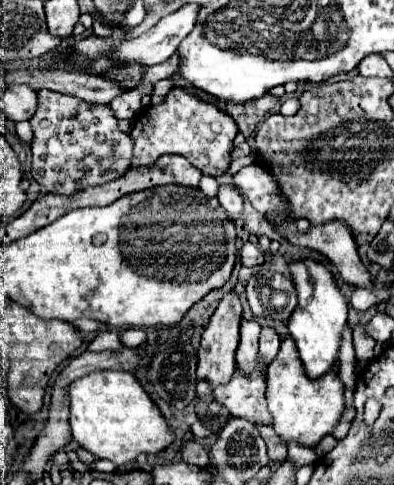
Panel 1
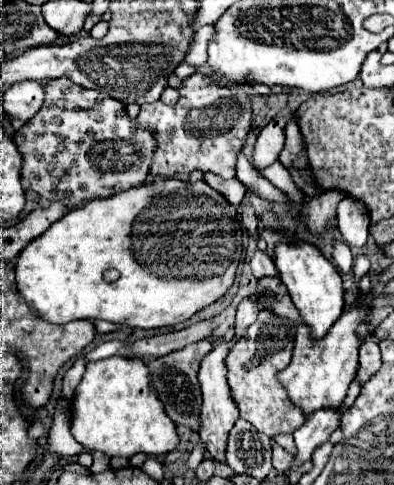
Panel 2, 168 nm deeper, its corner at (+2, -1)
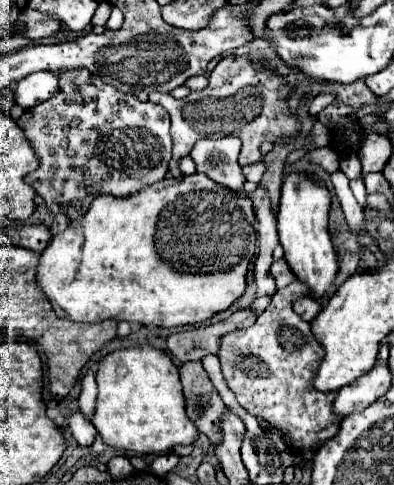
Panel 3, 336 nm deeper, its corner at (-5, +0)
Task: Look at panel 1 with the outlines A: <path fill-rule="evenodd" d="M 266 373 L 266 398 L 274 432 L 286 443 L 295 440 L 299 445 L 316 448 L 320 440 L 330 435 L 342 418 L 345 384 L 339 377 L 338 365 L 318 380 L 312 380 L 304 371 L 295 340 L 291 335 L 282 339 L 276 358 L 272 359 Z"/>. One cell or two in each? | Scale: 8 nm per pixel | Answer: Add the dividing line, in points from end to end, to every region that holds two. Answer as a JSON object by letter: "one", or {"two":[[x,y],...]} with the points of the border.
{"A":"one"}

